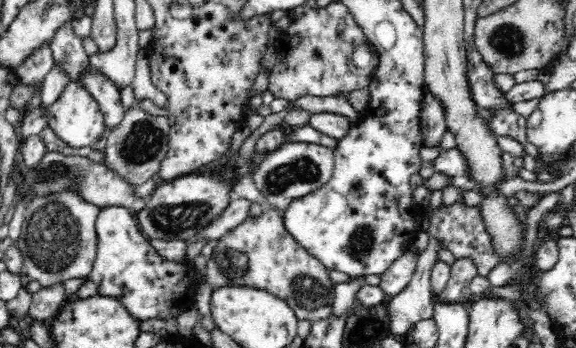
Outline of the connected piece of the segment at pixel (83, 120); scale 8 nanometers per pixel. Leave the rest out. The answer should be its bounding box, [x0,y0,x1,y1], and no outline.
[49,81,107,148]

